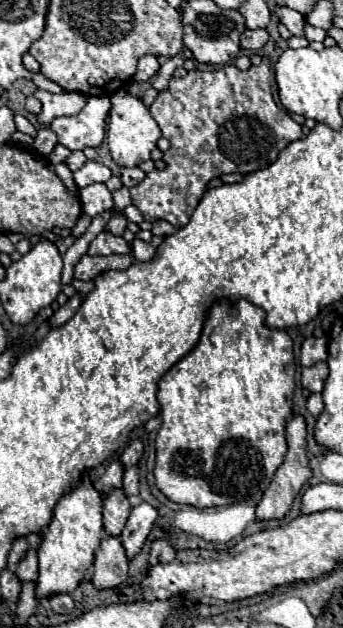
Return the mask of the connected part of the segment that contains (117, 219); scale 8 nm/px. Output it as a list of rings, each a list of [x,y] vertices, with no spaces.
[[[114,213],[106,225],[106,231],[110,231],[112,235],[122,235],[124,229],[126,229],[126,217],[122,213]]]

